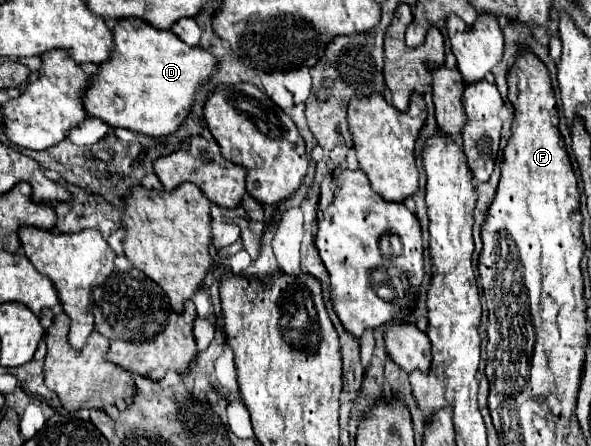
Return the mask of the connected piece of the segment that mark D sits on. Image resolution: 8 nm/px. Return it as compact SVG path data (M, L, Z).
M138 18L120 20L112 32L116 44L114 56L106 64L100 64L100 72L92 76L92 86L86 88L86 110L90 110L90 116L100 118L114 128L128 128L152 138L174 134L192 112L196 94L208 84L210 74L218 66L218 58L202 48L188 46L172 30L162 32Z

